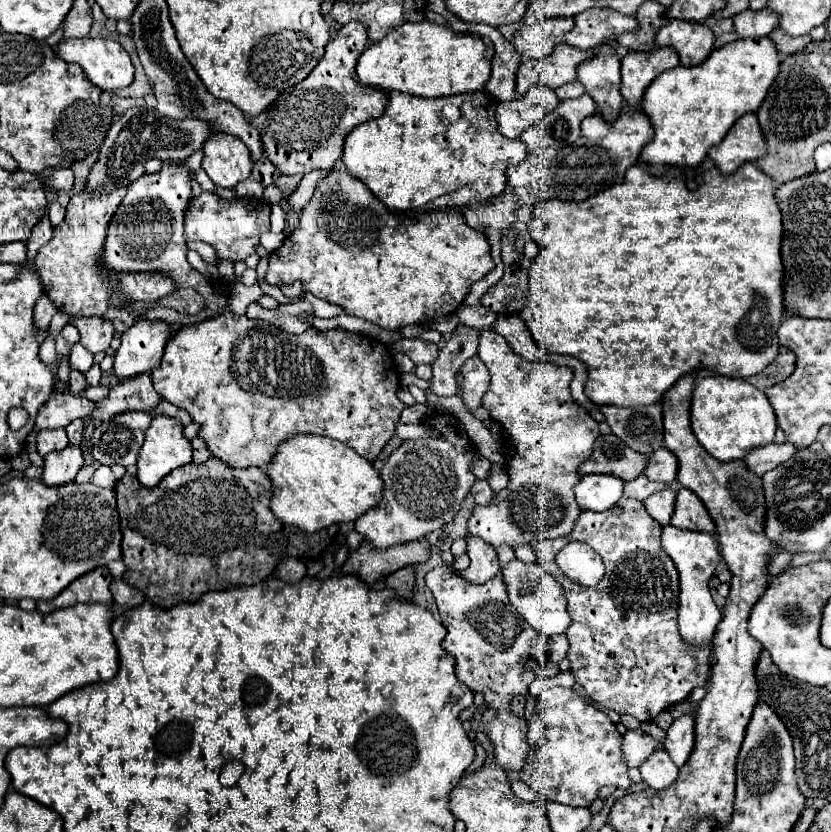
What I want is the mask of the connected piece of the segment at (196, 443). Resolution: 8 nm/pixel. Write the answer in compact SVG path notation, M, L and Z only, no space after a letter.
M193 438L191 444L193 444L193 462L195 464L203 464L213 456L213 454L207 452L207 444L201 438Z

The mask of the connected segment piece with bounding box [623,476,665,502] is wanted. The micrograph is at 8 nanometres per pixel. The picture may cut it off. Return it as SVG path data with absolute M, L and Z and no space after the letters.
M639 476L639 478L631 480L631 482L625 482L623 496L627 496L627 498L637 498L637 500L643 502L643 500L649 498L653 492L663 490L663 488L665 488L663 482L651 482L651 480L647 480L645 476Z

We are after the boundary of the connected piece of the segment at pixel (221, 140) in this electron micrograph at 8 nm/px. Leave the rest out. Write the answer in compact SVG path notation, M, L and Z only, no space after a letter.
M213 134L205 142L203 152L205 156L201 168L217 186L235 188L239 182L249 178L253 162L247 146L241 140L229 134Z

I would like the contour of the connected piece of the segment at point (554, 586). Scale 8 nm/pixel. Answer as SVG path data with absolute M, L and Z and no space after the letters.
M515 558L501 568L501 578L503 578L503 584L507 588L507 596L509 596L511 606L539 634L549 638L553 634L563 634L569 628L571 618L569 618L569 612L567 612L565 592L563 592L561 584L557 584L557 580L553 580L553 576L549 576L549 572L543 570L537 562L525 564L525 562Z

